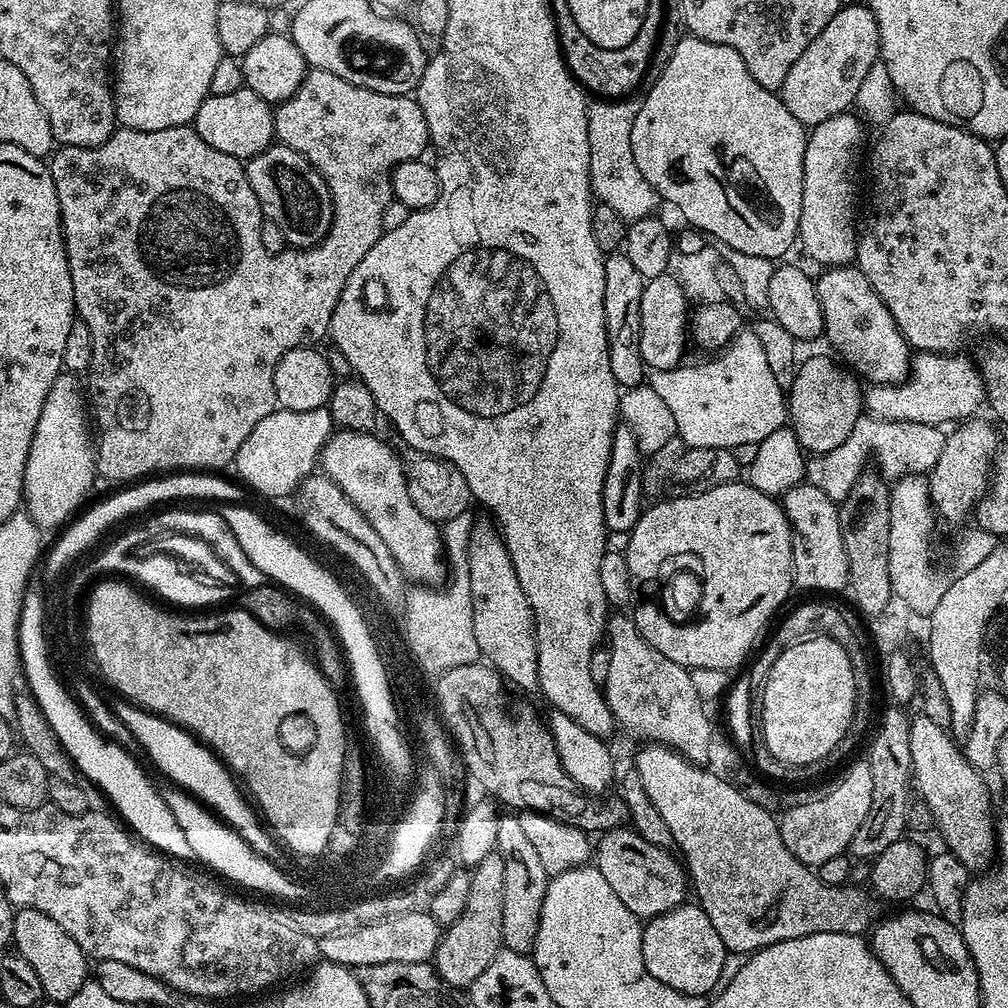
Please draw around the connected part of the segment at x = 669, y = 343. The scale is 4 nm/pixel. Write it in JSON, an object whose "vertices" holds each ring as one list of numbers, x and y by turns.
{"vertices":[[667,275,655,276,645,283,642,290,642,314,640,315,640,353,649,369,661,372,677,367,684,356,684,347,690,344,690,299,682,288]]}

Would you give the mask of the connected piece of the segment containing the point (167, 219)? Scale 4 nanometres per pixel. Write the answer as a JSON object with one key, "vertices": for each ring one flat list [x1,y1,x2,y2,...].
{"vertices":[[312,68,305,75,297,90,300,100,304,100,304,108,308,108,308,128,316,128,316,136,320,136,320,164,324,164,324,173,320,175,332,196,340,196,340,216,332,216,332,225,322,242,324,252,320,252,320,268,300,268,304,264,304,256,281,256,268,253,262,246,261,239,256,240,256,228,248,232,248,228,240,228,240,216,244,216,244,208,240,208,240,200,220,200,216,196,216,150,202,138,192,126,167,128,166,130,134,130,130,128,130,138,134,136,134,150,120,150,118,158,122,166,116,172,98,172,88,162,92,162,92,152,74,150,69,144,57,147,50,157,50,167,54,178,54,190,58,194,60,207,60,223,64,230,64,248,68,252,68,269,70,282,74,282,74,298,76,314,79,319,90,326,90,334,94,334,94,358,86,373,86,392,90,397,90,408,94,413,94,424,100,427,98,447,96,448,96,471,108,480,124,480,120,482,136,482,153,474,171,474,177,470,222,470,235,461,238,450,246,438,250,438,250,430,266,418,266,414,276,411,276,395,274,394,274,370,282,358,295,348,315,345,329,335,332,326,332,315,338,306,338,298,350,278,354,274,354,266,370,254,370,246,378,242,384,235,382,230,382,213,388,203,394,199,392,195,392,178,390,173,398,165,407,160,419,160,425,155,424,147,429,147,428,127,422,114,419,102,411,95,395,96,394,94,378,94,369,88,354,86,346,82,346,78,338,78,338,74,330,74,321,68]]}

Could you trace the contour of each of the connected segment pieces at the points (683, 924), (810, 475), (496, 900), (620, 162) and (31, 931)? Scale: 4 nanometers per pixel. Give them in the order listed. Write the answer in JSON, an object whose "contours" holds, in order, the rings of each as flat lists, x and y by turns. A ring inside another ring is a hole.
{"contours":[[[684,902,643,925,642,958,646,970,658,982,682,994,707,997,717,991,724,972,726,949,718,930,710,926,710,918,695,903]],[[864,412,842,444,826,455,807,461,806,478,830,499,842,502,853,488,854,482,869,465,867,462,872,455,880,463,878,468,881,475,890,480,897,480,903,476,929,473,937,464,938,455,942,454,944,445,945,433,937,425,878,420]],[[493,851,471,869,466,906,452,924,443,929,436,947,434,967,445,985,467,989,490,966,502,947,502,858]],[[600,98,588,110,592,194,625,222,653,215,658,205,656,192,650,182,646,182,642,170,638,170,638,162,634,162,634,150,630,150,630,130,639,109,640,100,636,98]],[[22,908,17,911,12,944,15,955,26,958,34,974,38,974,38,982,42,982,42,990,49,1001,57,1000,60,1006,67,1005,68,1000,74,998,74,994,78,994,84,984,89,983,89,957,85,956,78,942,74,942,74,938,70,938,70,934,66,934,66,930,62,930,54,918,42,914,42,910]]]}

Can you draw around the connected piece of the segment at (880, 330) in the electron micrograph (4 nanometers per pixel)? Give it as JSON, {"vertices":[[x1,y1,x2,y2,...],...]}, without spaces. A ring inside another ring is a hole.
{"vertices":[[828,266,821,272,824,273,815,277,816,293,824,315,824,336,832,343,832,348,837,353,832,352,857,377,869,376,873,385,900,384,906,380,912,367,913,353,909,349,906,338,898,330,890,310,886,310,882,298,878,298,878,294,872,289,865,276,860,273,859,268,855,266]]}

